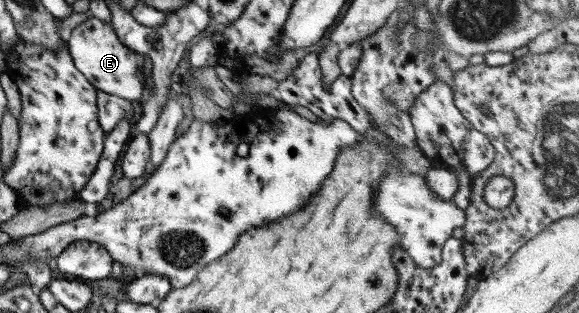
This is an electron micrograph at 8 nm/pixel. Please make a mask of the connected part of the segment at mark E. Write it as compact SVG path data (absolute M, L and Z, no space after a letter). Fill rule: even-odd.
M91 17L71 30L65 44L74 67L83 74L97 92L115 95L136 104L145 98L146 88L145 77L141 71L141 54L137 54L121 43L110 23Z

